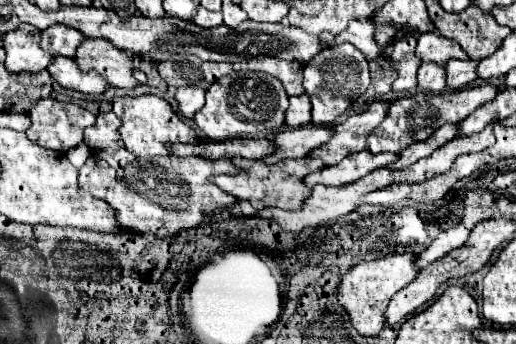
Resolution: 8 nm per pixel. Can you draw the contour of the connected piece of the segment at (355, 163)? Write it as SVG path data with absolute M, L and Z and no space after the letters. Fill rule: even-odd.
M361 151L355 155L349 155L347 159L343 159L337 165L325 167L317 173L311 173L305 177L305 185L313 187L313 185L347 185L351 181L357 181L361 177L365 177L367 173L379 169L379 167L387 167L391 163L395 163L399 155L391 155L391 153L379 153L379 155L371 155L369 151Z

